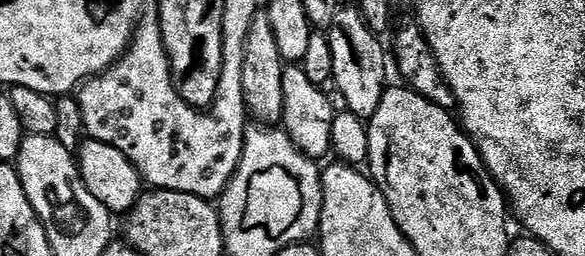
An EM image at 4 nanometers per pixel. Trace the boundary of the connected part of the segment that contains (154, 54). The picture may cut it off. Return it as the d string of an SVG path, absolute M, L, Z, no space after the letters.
M151 19L142 24L143 21L134 29L127 51L110 68L91 77L78 89L79 112L87 127L86 135L121 150L121 154L139 171L140 177L151 183L148 185L152 189L164 188L214 201L215 196L226 190L227 183L235 180L235 172L243 157L244 129L239 129L235 120L214 116L214 111L191 108L179 97L179 90L171 79L158 23Z

